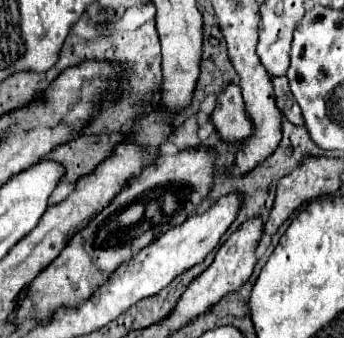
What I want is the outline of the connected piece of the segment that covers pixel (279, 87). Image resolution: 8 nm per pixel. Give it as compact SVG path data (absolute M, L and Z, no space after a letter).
M276 77L276 79L272 79L272 83L274 83L276 105L278 105L278 109L282 111L282 115L284 115L292 125L302 125L302 113L300 113L300 107L298 107L298 103L294 101L294 97L292 97L292 93L290 93L290 87L288 87L286 77Z

